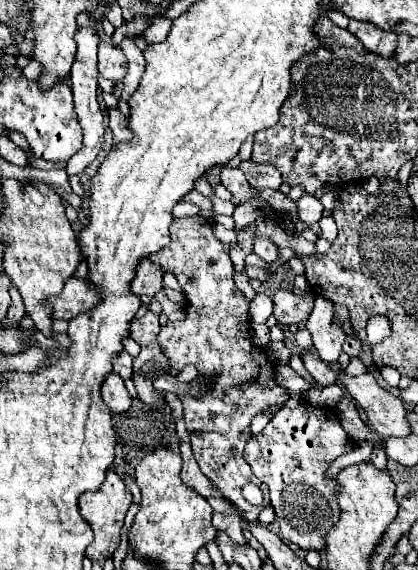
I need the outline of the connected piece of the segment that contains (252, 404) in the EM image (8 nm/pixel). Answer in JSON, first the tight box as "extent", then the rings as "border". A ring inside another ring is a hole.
{"extent":[148,215,288,521],"border":[[[200,215],[176,219],[170,229],[170,245],[148,257],[164,271],[174,273],[188,299],[184,321],[166,323],[158,341],[172,369],[184,369],[192,363],[200,373],[198,377],[206,383],[200,399],[182,397],[186,429],[200,471],[242,511],[244,521],[256,521],[258,513],[268,505],[268,487],[252,473],[250,465],[242,459],[242,451],[252,437],[252,417],[268,409],[276,413],[288,399],[288,391],[276,385],[274,363],[250,339],[248,301],[232,281],[234,269],[228,257],[228,245],[218,241],[212,229],[214,221]],[[246,483],[258,485],[264,491],[266,503],[250,505],[242,495]]]}

